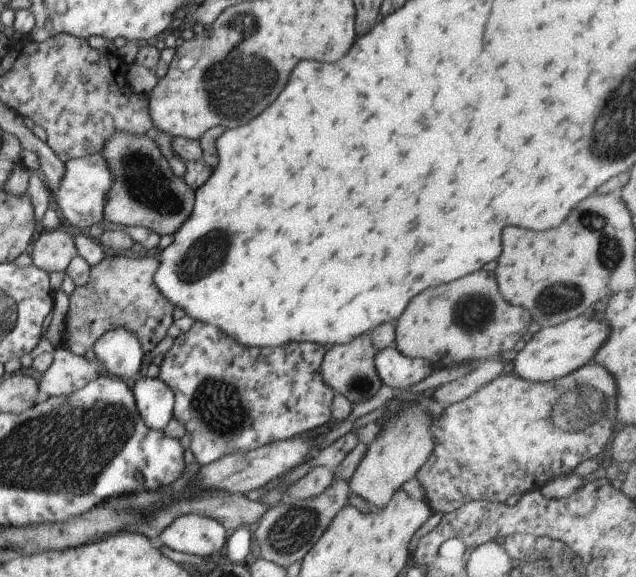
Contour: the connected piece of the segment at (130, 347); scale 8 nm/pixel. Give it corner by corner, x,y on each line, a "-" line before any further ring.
119,326
107,330
94,340
93,349
100,365
111,375
125,377
130,384
137,374
142,374
144,351
135,332

